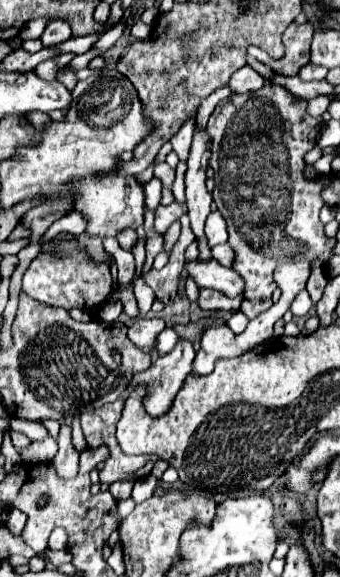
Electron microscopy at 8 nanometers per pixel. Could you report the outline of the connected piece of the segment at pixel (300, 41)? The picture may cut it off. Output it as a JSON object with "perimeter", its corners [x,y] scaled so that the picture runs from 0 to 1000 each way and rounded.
{"perimeter":[[[921,38],[915,42],[856,42],[838,52],[838,101],[832,104],[803,104],[768,87],[744,87],[750,101],[779,107],[809,128],[826,132],[874,132],[879,118],[909,107],[909,76],[921,62]]]}

